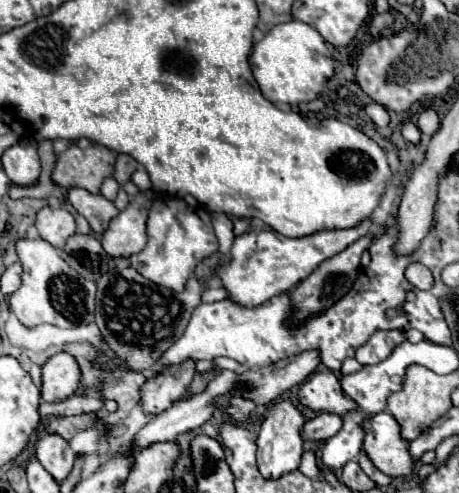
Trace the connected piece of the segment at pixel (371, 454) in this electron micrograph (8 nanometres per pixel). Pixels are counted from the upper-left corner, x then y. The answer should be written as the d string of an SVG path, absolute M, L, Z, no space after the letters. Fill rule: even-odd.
M376 413L362 421L364 453L386 475L406 477L412 473L412 459L408 457L408 441L400 437L398 421L388 413Z

